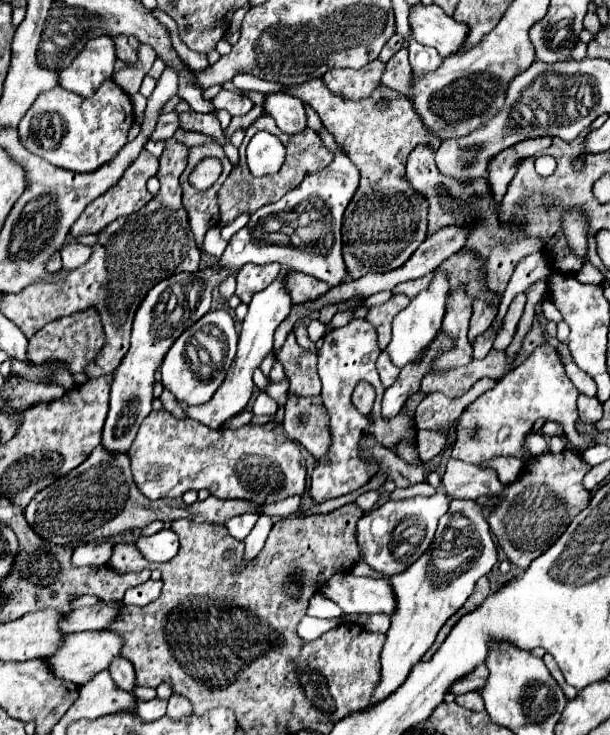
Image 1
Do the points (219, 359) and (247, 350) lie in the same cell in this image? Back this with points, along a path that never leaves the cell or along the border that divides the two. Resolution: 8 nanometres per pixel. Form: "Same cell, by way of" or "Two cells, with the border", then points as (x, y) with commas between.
Two cells, with the border (179, 403), (184, 403), (187, 407), (198, 407), (212, 399), (212, 396), (214, 396), (222, 382), (226, 379), (230, 366), (236, 357), (239, 328)

